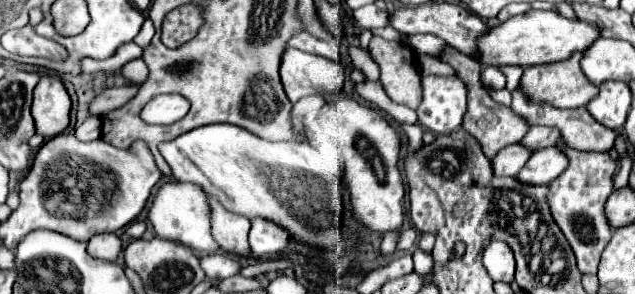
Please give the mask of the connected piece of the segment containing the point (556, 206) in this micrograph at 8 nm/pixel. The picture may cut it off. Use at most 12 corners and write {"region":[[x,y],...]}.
{"region":[[557,147],[569,167],[547,203],[581,273],[597,273],[611,239],[603,205],[609,153]]}

